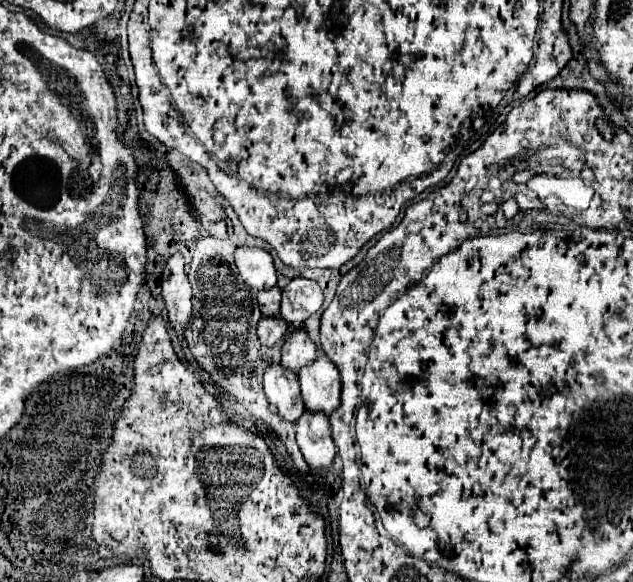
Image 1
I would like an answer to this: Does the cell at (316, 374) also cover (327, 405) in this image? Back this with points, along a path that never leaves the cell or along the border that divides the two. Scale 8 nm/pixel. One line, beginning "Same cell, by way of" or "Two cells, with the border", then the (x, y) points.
Same cell, by way of (319, 390)

